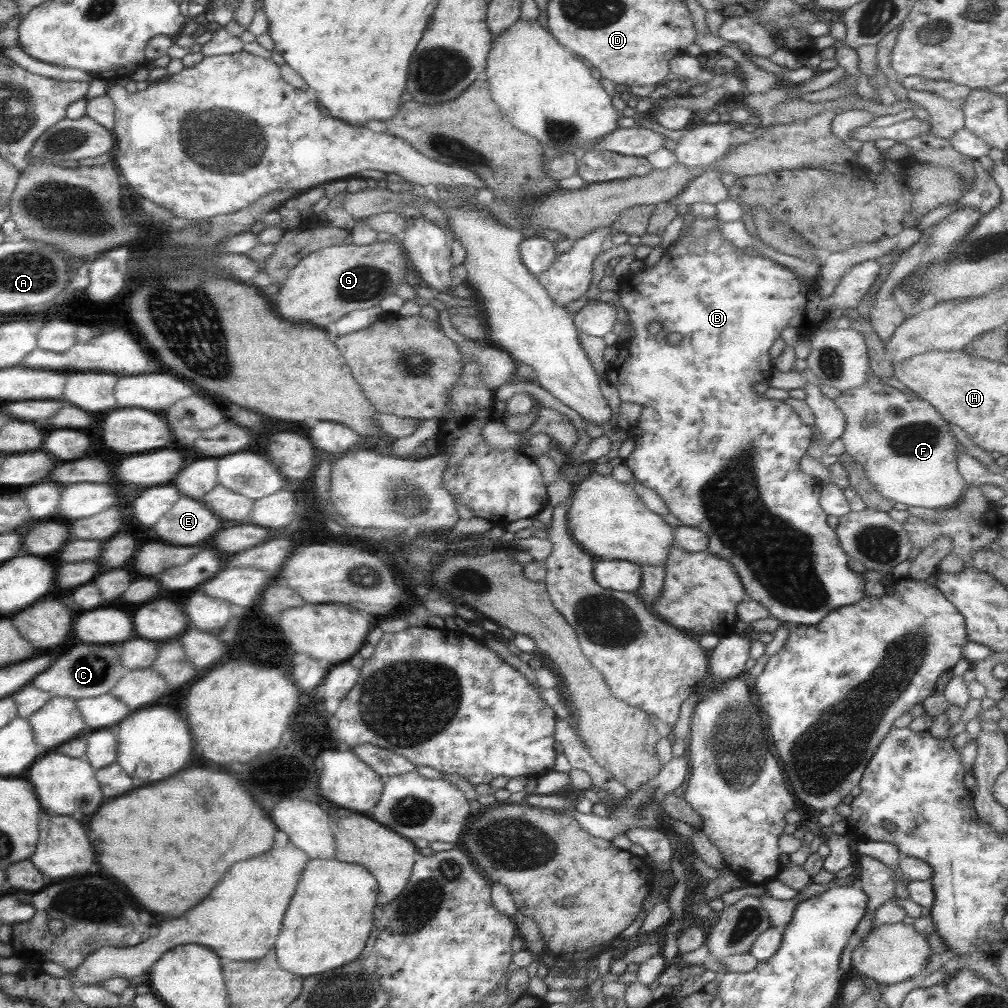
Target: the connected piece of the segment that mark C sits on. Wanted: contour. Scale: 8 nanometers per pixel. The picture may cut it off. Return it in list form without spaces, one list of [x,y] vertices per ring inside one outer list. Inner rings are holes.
[[[77,644],[69,648],[63,656],[59,656],[57,662],[51,662],[42,673],[33,678],[31,684],[52,697],[79,700],[96,697],[111,690],[124,671],[123,665],[119,663],[119,653],[111,646]]]

